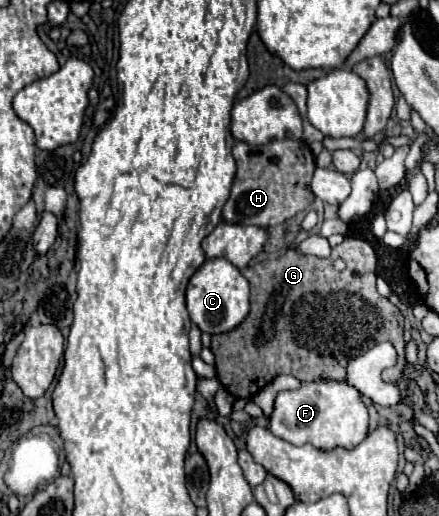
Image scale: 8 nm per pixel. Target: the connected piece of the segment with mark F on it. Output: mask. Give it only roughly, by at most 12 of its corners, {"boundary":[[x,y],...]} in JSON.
{"boundary":[[345,382],[279,392],[271,432],[295,446],[353,450],[367,436]]}

